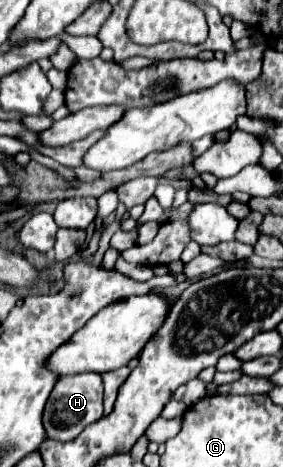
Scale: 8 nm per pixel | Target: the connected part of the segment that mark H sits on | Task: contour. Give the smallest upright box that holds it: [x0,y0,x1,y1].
[43,372,103,442]

